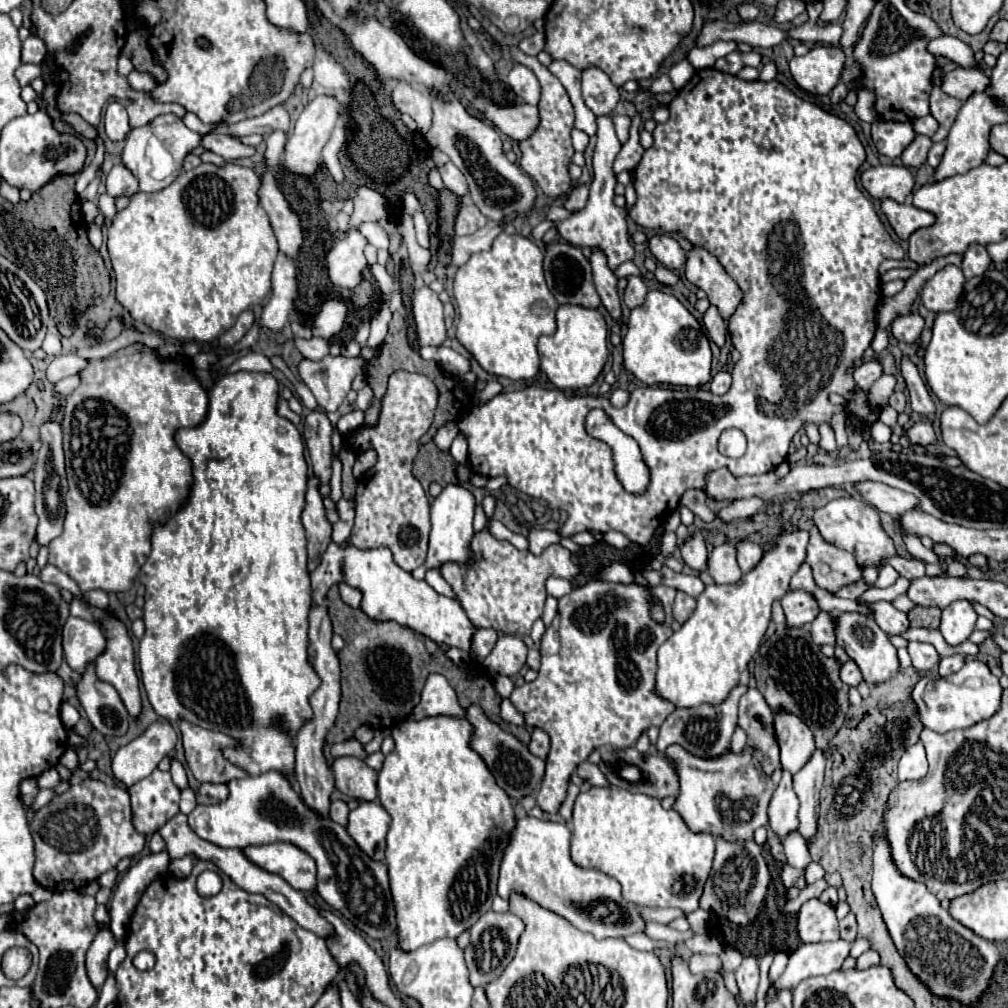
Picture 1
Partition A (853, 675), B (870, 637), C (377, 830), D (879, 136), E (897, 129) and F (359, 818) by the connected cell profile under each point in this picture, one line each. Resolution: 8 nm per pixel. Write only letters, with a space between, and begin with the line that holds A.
A
B
C F
D E

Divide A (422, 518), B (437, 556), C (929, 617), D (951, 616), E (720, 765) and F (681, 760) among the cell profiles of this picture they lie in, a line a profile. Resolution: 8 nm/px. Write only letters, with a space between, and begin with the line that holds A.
A
B
C
D
E F

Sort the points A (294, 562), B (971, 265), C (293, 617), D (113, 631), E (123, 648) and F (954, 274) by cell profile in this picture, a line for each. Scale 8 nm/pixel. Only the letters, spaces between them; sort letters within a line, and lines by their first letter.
A C
B
D E
F

